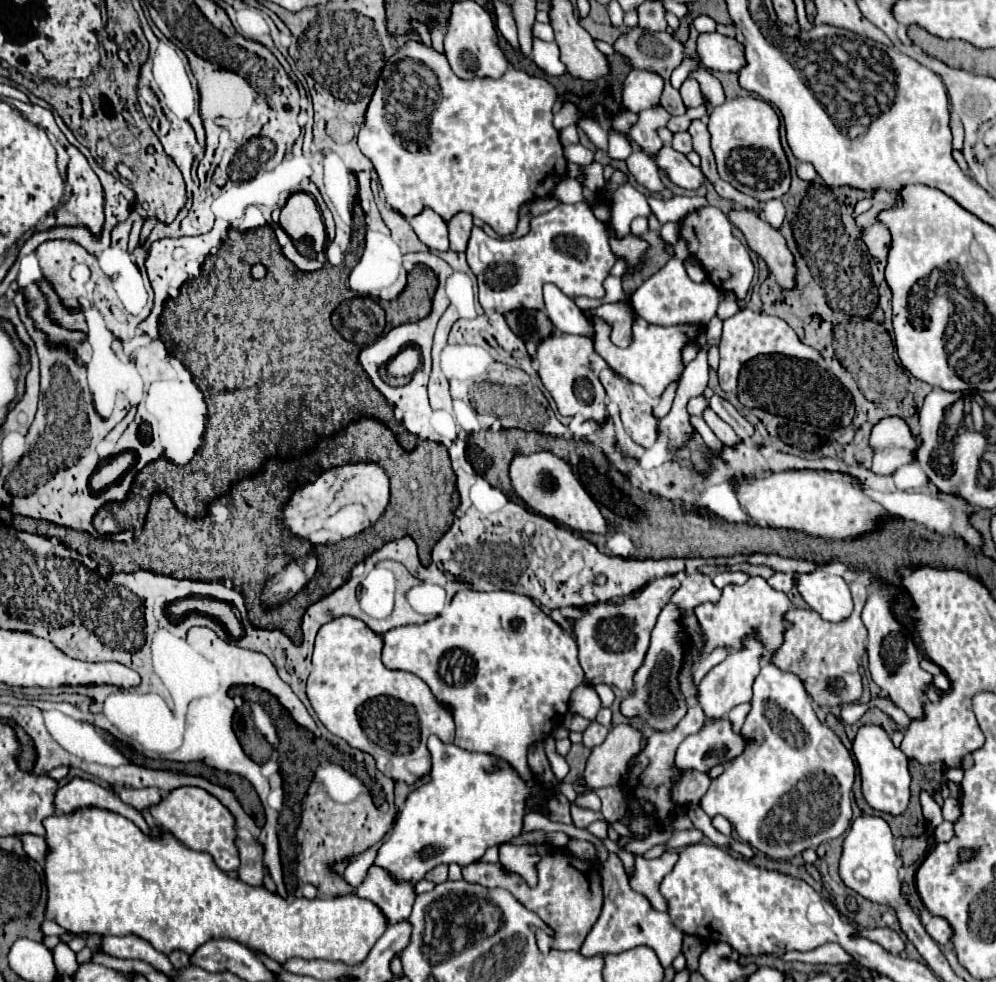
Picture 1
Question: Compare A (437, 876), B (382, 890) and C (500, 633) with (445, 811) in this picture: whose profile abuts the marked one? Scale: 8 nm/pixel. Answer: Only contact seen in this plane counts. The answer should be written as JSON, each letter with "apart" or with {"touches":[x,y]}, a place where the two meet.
{"A":{"touches":[433,867]},"B":{"touches":[391,876]},"C":{"touches":[498,758]}}

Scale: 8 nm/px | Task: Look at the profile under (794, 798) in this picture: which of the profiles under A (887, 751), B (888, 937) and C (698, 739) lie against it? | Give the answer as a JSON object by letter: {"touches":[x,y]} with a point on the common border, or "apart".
{"A":{"touches":[853,758]},"B":"apart","C":{"touches":[743,748]}}

